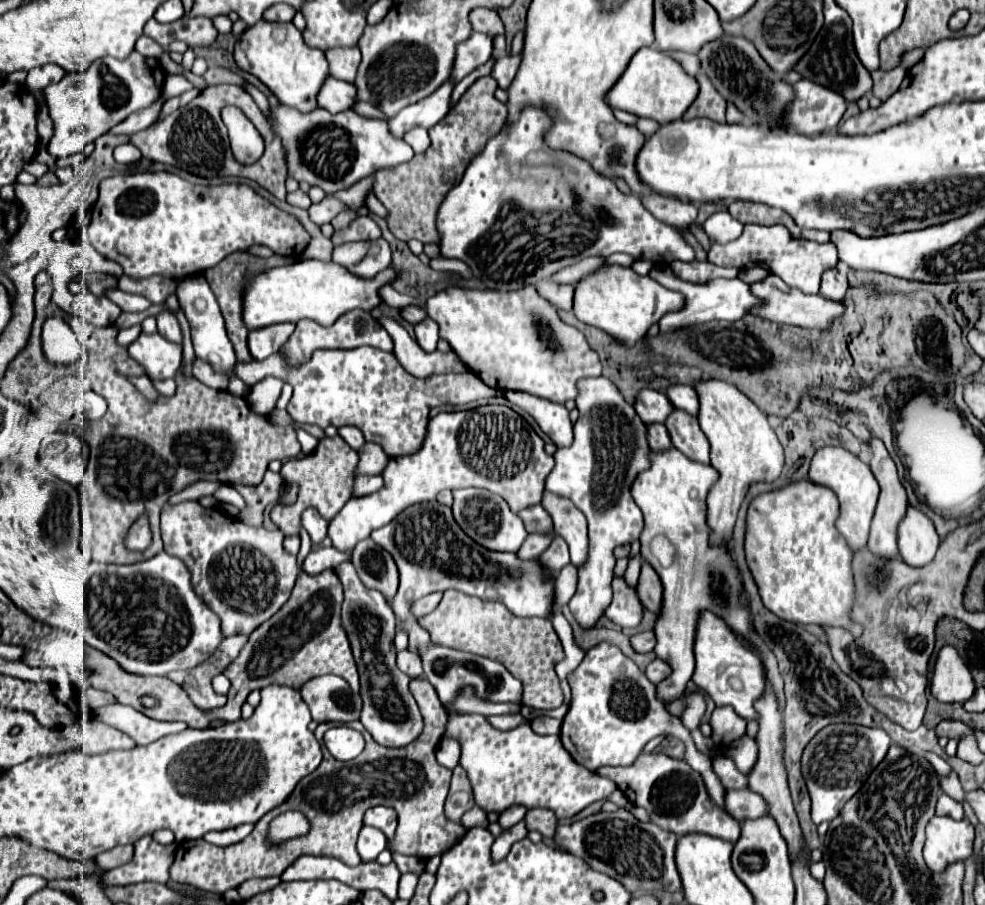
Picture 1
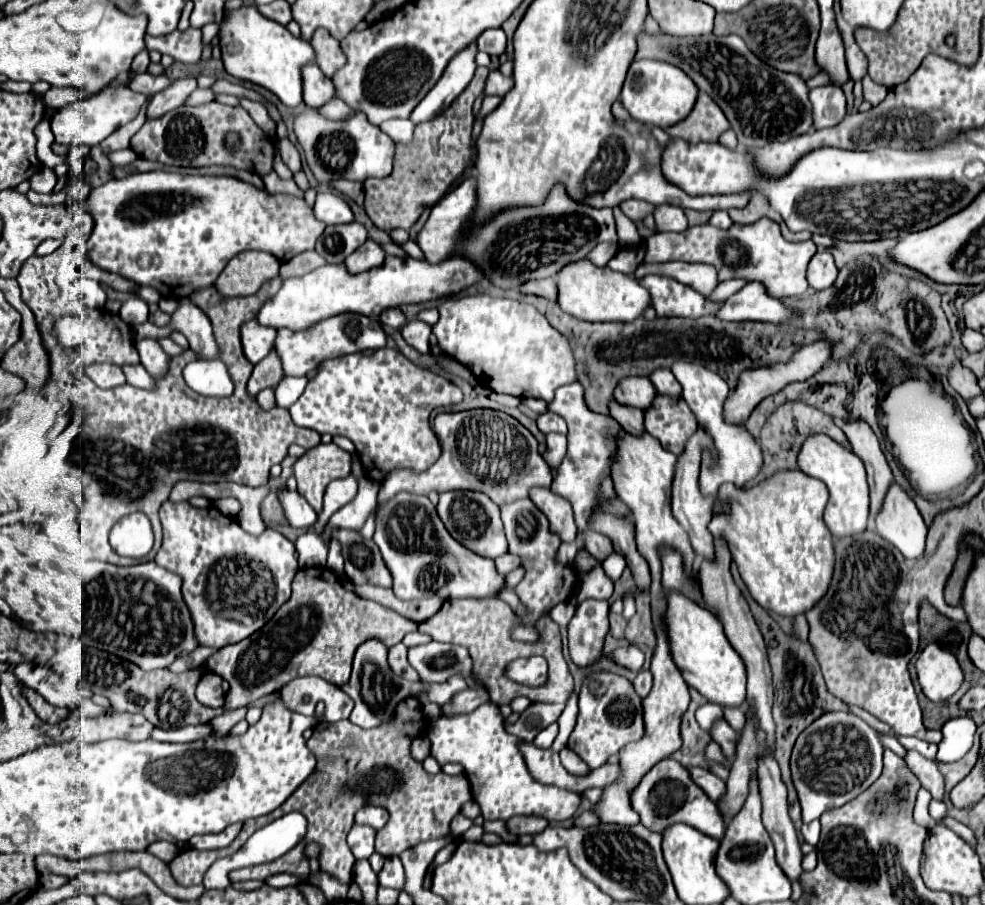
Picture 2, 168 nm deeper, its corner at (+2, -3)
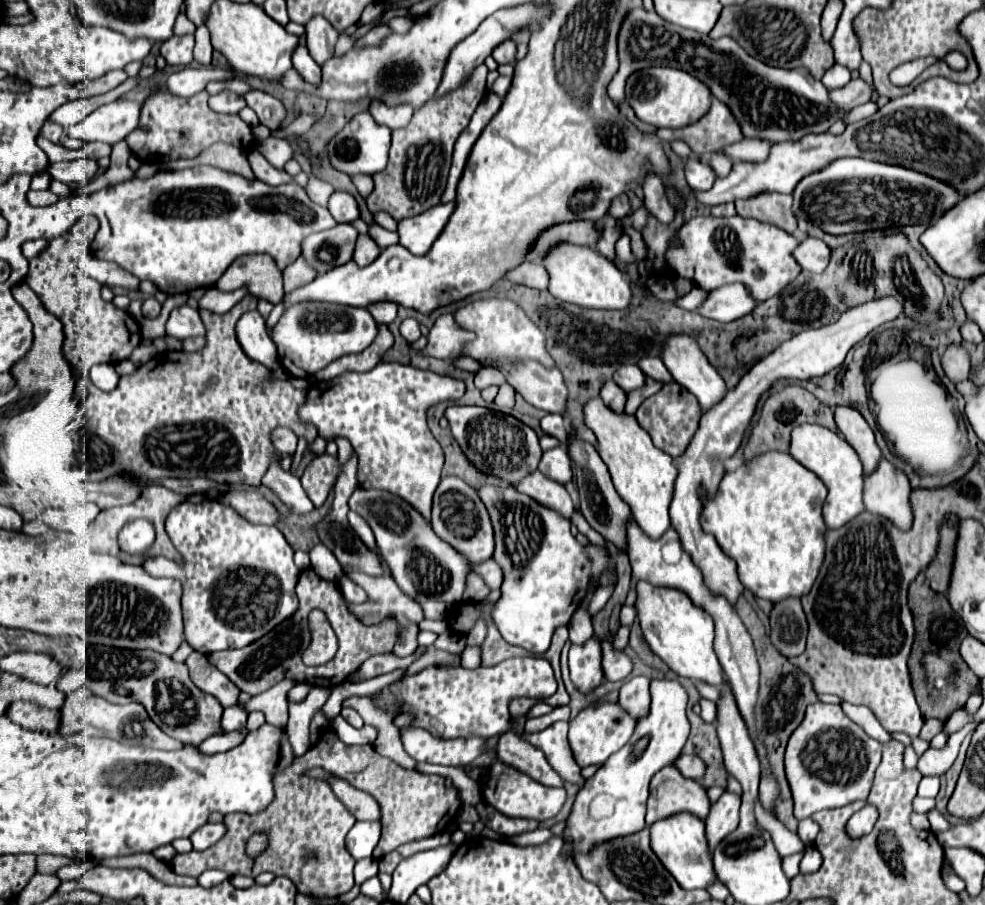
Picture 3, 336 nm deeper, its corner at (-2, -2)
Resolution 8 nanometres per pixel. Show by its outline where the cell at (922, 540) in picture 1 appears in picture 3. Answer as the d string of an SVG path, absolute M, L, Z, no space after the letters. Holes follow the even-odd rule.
M882 460L872 476L864 478L864 506L870 514L888 518L898 530L908 532L912 528L912 504L910 482L906 474L894 468L888 460Z

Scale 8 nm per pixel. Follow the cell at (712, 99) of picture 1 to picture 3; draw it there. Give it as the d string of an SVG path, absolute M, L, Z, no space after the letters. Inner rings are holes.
M712 98L710 110L698 122L684 126L684 128L678 128L678 130L660 128L660 130L656 130L656 134L664 142L670 142L676 138L684 140L690 146L690 150L698 156L712 154L732 142L742 140L740 126L732 118L732 112L728 110L728 106L724 106L716 98Z

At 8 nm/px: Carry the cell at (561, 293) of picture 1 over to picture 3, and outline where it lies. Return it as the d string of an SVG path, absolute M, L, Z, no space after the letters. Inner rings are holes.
M530 260L522 262L514 270L510 270L506 274L506 278L514 284L524 284L524 286L538 288L538 290L548 288L548 270L542 264L536 264L536 262L530 262Z

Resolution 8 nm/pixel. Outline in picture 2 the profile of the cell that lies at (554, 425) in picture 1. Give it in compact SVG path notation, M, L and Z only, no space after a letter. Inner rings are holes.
M548 433L546 435L546 443L548 443L548 449L546 449L546 453L542 457L548 463L548 467L556 469L562 463L564 455L566 455L566 435Z

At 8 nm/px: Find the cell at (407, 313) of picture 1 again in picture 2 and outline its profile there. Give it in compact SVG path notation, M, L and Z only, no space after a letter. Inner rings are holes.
M398 307L396 309L386 309L380 315L380 323L388 325L388 327L394 327L394 329L400 329L406 323L406 317L404 317L404 313Z

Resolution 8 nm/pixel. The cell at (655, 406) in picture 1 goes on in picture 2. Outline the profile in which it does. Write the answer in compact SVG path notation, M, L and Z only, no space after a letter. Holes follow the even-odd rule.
M624 377L614 389L614 399L622 405L632 405L638 409L650 407L656 389L652 387L648 377Z

